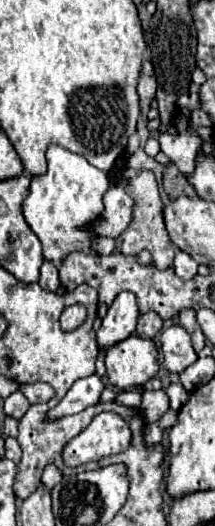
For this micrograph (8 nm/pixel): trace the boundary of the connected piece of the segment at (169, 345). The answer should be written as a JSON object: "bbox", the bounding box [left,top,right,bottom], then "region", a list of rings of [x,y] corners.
{"bbox":[162,326,198,372],"region":[[[170,326],[162,332],[162,354],[170,372],[182,372],[198,358],[192,348],[190,334],[182,326]]]}

